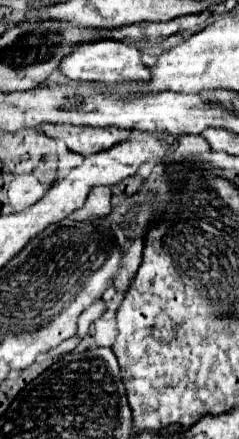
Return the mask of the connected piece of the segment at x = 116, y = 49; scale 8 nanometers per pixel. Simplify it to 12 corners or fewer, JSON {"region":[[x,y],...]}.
{"region":[[70,45],[58,69],[74,81],[146,81],[138,47]]}

